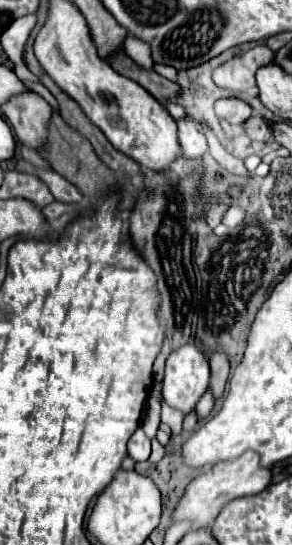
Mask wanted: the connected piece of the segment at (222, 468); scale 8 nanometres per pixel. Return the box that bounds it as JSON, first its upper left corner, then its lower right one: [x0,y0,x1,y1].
[173,450,273,528]

